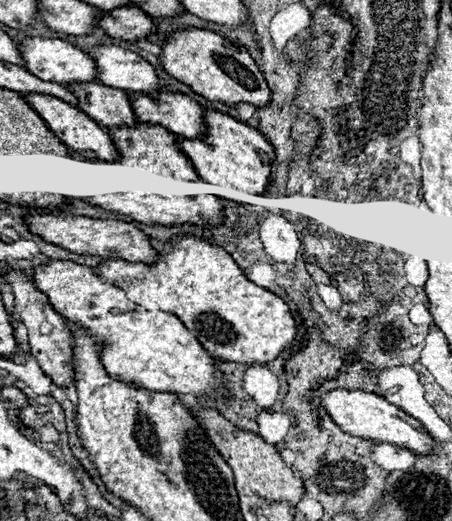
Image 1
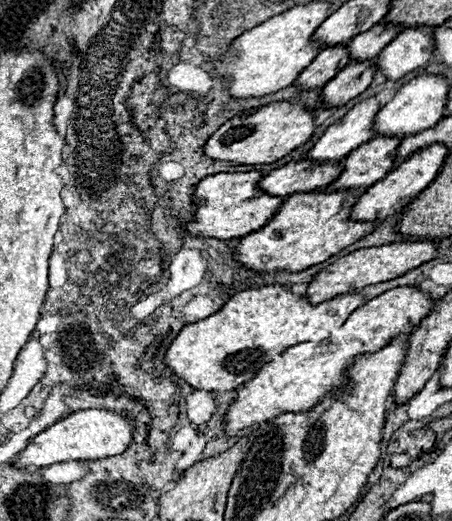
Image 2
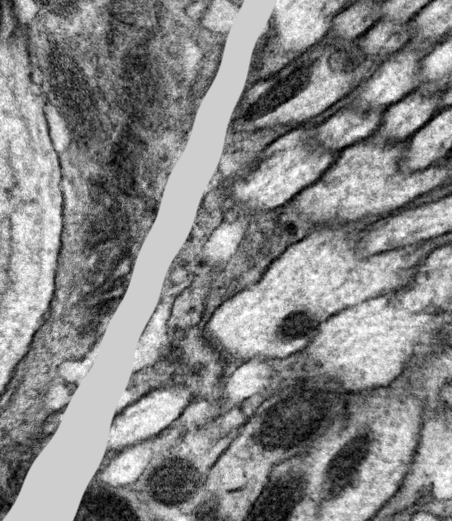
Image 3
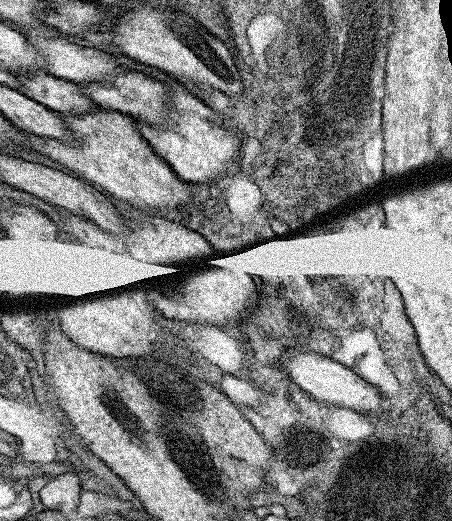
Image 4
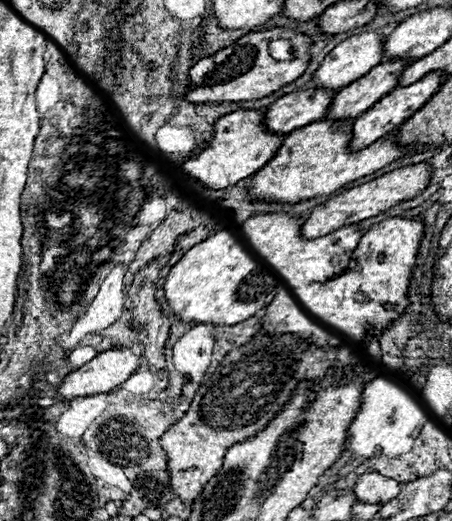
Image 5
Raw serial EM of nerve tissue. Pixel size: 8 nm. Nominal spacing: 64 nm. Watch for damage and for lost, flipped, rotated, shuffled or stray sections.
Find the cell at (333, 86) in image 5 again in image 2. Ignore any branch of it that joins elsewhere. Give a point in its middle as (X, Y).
(339, 139)

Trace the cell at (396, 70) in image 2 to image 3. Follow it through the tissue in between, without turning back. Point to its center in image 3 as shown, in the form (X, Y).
(448, 9)

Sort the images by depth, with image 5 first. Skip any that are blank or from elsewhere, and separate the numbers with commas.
5, 3, 4, 1, 2

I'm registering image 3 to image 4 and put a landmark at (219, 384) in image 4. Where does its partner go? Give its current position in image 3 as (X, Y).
(244, 417)

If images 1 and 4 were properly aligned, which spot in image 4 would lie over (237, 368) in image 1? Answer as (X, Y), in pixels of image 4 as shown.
(196, 333)

